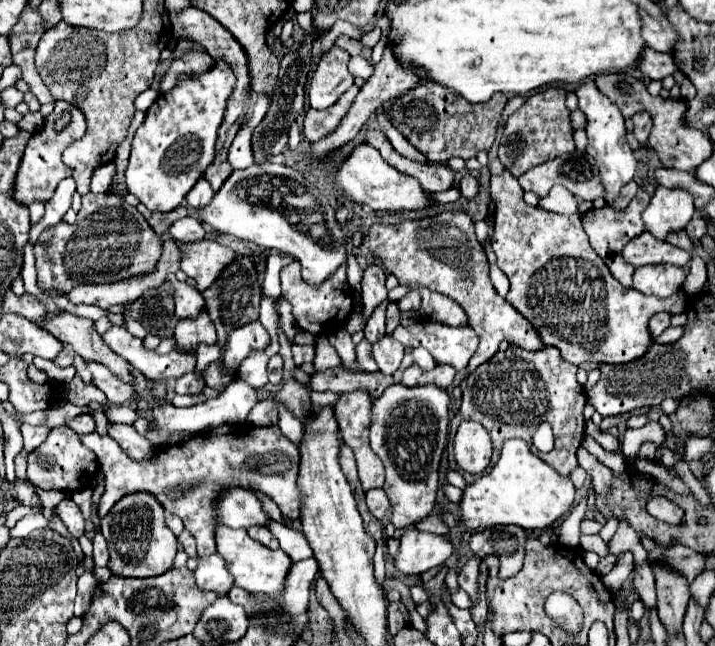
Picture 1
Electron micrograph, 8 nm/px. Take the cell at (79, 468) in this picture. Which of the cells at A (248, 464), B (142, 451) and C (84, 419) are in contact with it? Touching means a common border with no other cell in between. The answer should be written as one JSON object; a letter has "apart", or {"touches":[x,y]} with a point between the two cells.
{"A":{"touches":[90,450]},"B":"apart","C":{"touches":[72,429]}}

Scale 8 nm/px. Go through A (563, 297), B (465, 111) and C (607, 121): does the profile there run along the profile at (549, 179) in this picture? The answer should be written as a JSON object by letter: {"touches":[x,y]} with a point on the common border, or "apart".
{"A":{"touches":[520,185]},"B":"apart","C":{"touches":[597,171]}}

